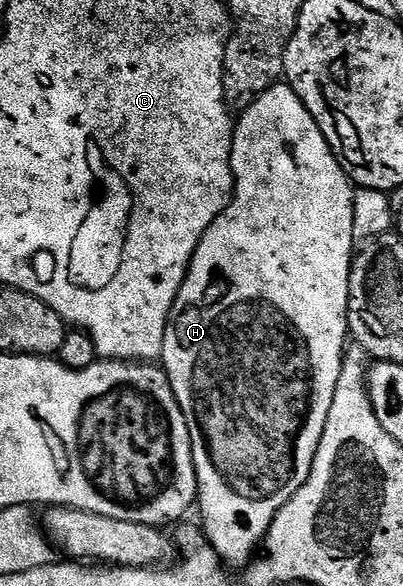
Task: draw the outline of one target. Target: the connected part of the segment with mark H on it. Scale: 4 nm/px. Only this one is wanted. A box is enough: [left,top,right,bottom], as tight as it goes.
[161,81,357,568]

